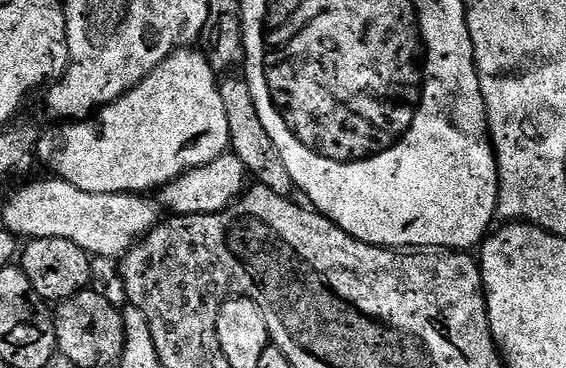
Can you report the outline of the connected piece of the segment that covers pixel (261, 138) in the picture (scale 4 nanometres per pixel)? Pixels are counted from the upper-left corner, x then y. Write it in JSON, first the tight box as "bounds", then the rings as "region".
{"bounds":[220,75,293,197],"region":[[[242,75],[224,79],[220,85],[221,96],[225,98],[225,114],[229,114],[229,134],[231,135],[230,151],[247,168],[248,173],[258,183],[277,194],[290,197],[293,185],[289,178],[289,170],[285,170],[285,162],[281,162],[281,154],[277,154],[277,146],[273,146],[273,138],[261,123],[257,115],[257,105],[253,102],[253,90],[249,90],[246,79]]]}

